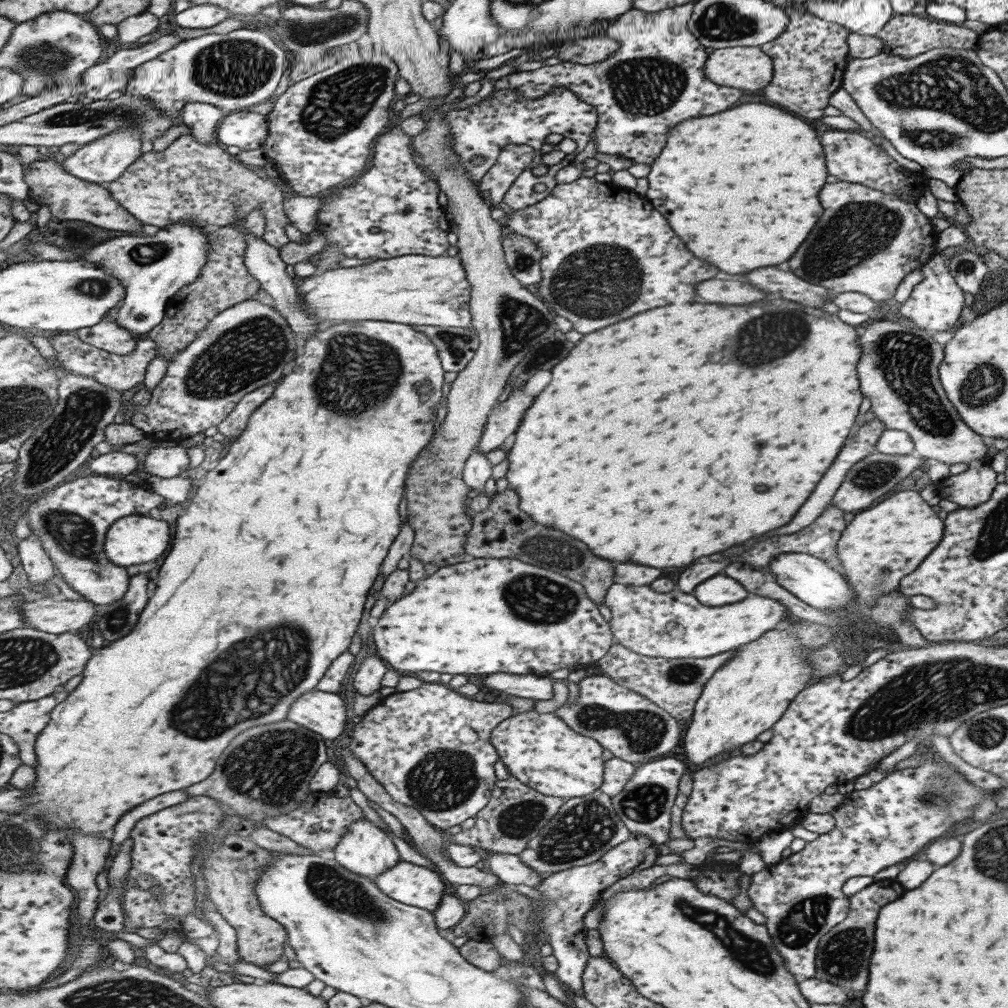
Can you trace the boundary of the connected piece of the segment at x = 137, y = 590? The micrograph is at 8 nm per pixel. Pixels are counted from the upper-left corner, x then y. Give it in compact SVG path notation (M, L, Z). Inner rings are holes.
M146 572L131 577L129 590L123 599L102 606L98 630L110 643L127 636L138 625L141 613L150 599L149 576Z

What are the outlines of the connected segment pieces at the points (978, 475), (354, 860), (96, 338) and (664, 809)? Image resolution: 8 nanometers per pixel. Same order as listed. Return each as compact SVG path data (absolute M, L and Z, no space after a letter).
M990 455L968 462L965 471L949 475L934 485L941 499L955 502L958 508L973 508L985 502L995 489L995 472L989 465Z
M362 818L356 820L348 828L343 841L334 850L334 858L341 866L348 868L355 874L376 880L378 876L400 863L401 855L399 855L400 850L398 848L397 840L391 840L381 828Z
M117 307L112 308L107 318L94 327L82 328L74 333L82 341L96 348L116 353L119 356L132 355L137 349L139 338L118 323L118 309Z
M672 757L648 761L636 768L621 792L610 799L615 814L629 833L643 835L655 845L664 844L668 840L670 808L677 794L679 779L686 772L686 768L681 760Z

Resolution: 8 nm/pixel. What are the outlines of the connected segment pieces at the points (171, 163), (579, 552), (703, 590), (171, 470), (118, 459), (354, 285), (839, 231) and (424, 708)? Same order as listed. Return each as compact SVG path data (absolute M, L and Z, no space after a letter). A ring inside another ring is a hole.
M181 135L166 149L160 152L143 153L115 183L107 183L109 192L120 201L129 212L133 213L145 225L163 229L169 224L191 224L201 228L227 227L235 225L235 221L246 219L253 210L263 209L267 218L265 242L275 246L277 250L290 240L285 234L285 226L291 225L289 214L284 205L284 192L270 179L265 178L256 168L244 165L235 159L225 146L217 140L209 144L201 144L196 136Z
M508 488L501 494L491 497L487 510L473 517L472 531L468 535L467 551L470 558L519 559L527 564L552 569L577 581L584 587L587 595L597 604L603 603L606 590L613 584L614 568L609 560L593 556L587 546L559 530L545 528L537 524L533 517L521 508L521 498L515 490ZM537 538L537 540L533 540Z
M722 573L700 582L692 592L702 605L714 607L733 604L749 595L741 584Z
M181 445L154 447L145 456L144 468L151 475L175 478L190 469L190 456Z
M109 451L106 454L93 457L87 462L89 470L98 475L109 475L123 478L139 469L139 462L134 455L120 451Z
M407 255L391 259L363 261L361 266L339 267L327 272L315 273L299 282L299 295L310 308L310 314L327 322L382 320L417 326L472 327L470 308L472 285L469 283L465 262L459 256Z
M845 181L825 184L819 192L819 202L823 208L821 218L811 228L809 236L803 240L791 260L787 260L789 270L809 284L821 286L833 294L858 292L868 296L877 305L890 305L898 284L906 274L917 270L937 254L934 240L936 232L931 227L930 220L915 207L915 203L905 202L898 196L873 190L862 184Z
M423 682L417 689L406 692L394 692L392 695L381 700L374 708L371 708L363 716L362 721L354 726L349 747L353 749L355 758L359 758L367 766L367 770L373 774L373 778L379 781L395 800L420 810L421 814L436 828L453 828L453 826L459 826L459 824L463 824L465 820L469 820L473 816L479 815L488 806L489 802L491 802L493 789L498 783L496 766L500 763L500 754L496 746L492 744L492 733L496 731L499 724L504 723L504 720L512 718L512 716L513 706L508 703L475 701L472 698L465 697L463 693L452 689L447 684L441 682Z

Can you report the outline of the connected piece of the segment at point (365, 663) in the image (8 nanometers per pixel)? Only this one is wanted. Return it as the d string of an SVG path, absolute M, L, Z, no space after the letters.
M375 652L369 653L369 656L362 660L362 663L356 670L352 685L363 696L371 696L375 691L383 688L381 680L385 678L385 672L390 669L389 664L379 654Z

